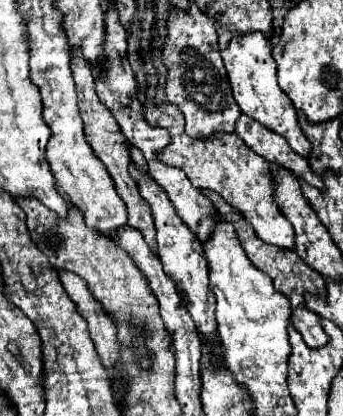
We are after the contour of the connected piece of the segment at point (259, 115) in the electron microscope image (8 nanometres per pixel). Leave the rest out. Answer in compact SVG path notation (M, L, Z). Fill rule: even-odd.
M254 31L250 35L234 35L234 39L230 39L228 47L220 53L228 71L228 81L232 85L232 95L236 99L236 103L240 105L240 111L246 113L248 117L256 119L258 123L262 123L264 127L278 131L282 137L288 139L290 147L294 147L296 153L308 157L310 153L310 141L306 139L306 135L302 133L300 125L298 125L298 117L296 117L296 109L290 103L288 95L278 87L278 79L276 79L276 63L272 57L272 41Z

